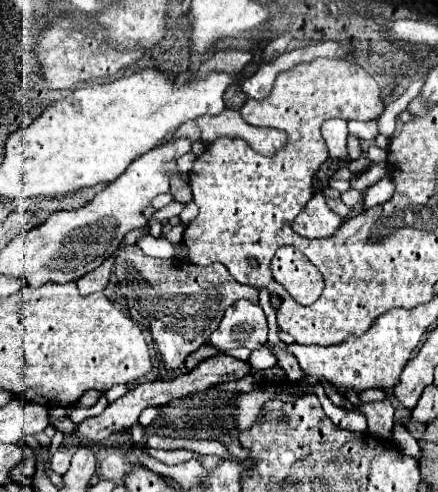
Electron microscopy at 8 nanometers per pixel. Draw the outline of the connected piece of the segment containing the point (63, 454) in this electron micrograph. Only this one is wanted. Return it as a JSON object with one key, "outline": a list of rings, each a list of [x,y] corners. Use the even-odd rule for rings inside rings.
{"outline":[[[58,449],[50,461],[50,469],[58,475],[64,475],[70,467],[70,459],[72,459],[72,453],[66,451],[66,449]]]}

